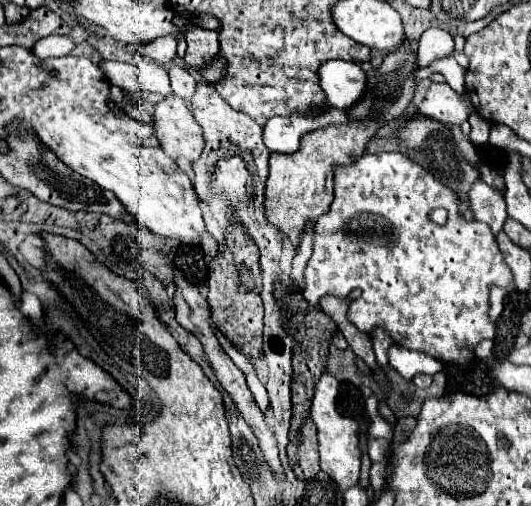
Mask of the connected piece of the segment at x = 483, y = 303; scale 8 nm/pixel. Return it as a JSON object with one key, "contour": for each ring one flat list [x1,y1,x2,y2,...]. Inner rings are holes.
{"contour":[[394,151,394,153,374,153,374,155,362,155,356,163,346,165,346,167,334,167,334,201,332,207,326,215,322,215,318,219,318,223,314,225,314,243,312,243,312,257,308,259,308,265,304,269,304,289,302,295,304,299,312,305,318,307,322,297,338,297,338,299,346,299,348,303,348,319,364,333,374,333,376,327,382,327,390,339,396,345,406,345,414,351,422,351,434,359,438,359,440,363,456,363,460,367,468,367,474,359,474,347,482,341,482,339,494,339,494,321,488,317,490,311,490,285,498,285,498,287,506,287,506,285,514,285,514,277,510,267,506,265,496,237,492,235,490,227,482,221,466,221,464,217,460,217,458,213,458,199,454,197,454,193,450,193,450,189,440,183,428,169,416,165,414,161,410,161,404,153],[434,207,444,207,448,211,448,221,446,225,436,225,428,219,428,213]]}

